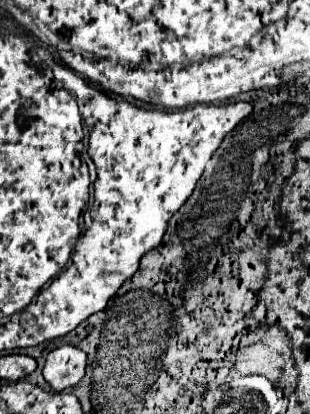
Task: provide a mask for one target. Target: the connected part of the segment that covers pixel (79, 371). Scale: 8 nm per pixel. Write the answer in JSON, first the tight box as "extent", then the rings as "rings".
{"extent":[42,344,88,392],"rings":[[[64,344],[64,346],[58,346],[56,350],[48,352],[42,374],[44,374],[46,382],[54,390],[60,392],[64,388],[76,386],[84,378],[86,362],[88,362],[88,354],[84,350]]]}

